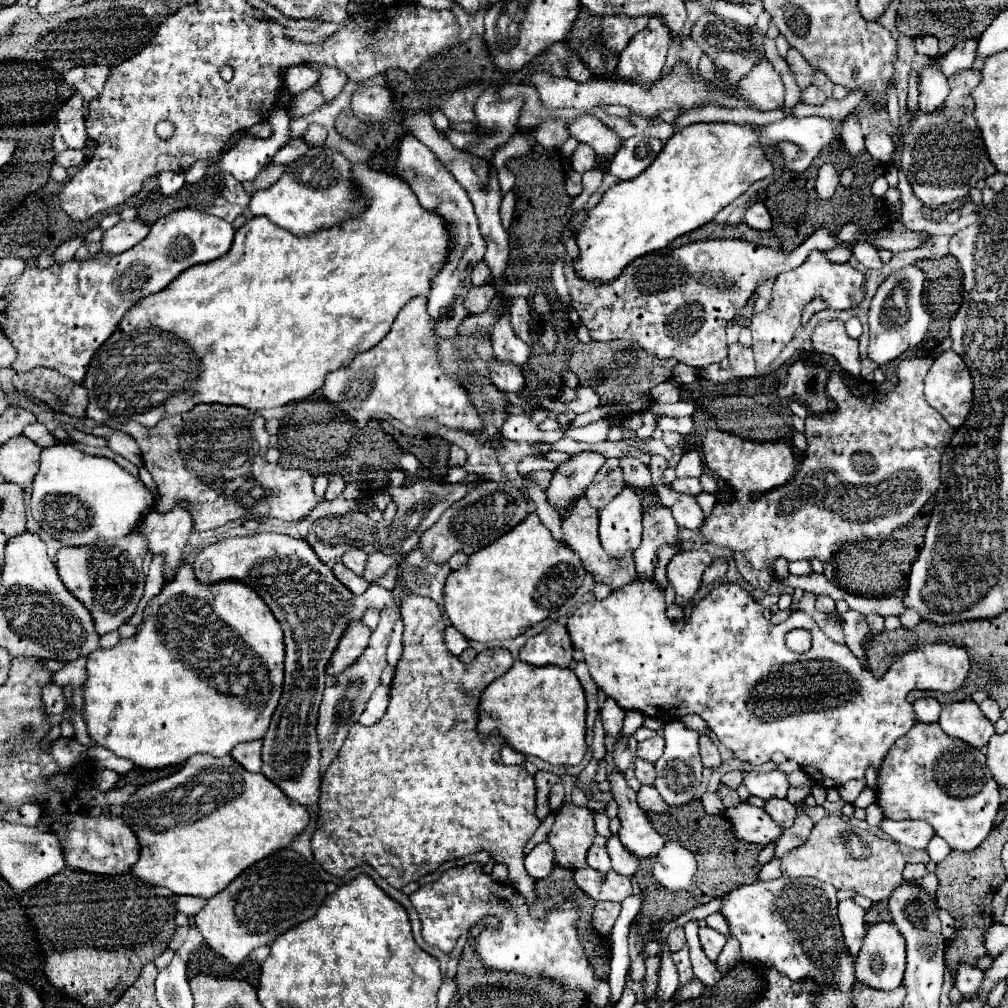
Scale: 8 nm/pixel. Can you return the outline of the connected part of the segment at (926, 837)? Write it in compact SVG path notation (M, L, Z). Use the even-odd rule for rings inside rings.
M884 818L882 826L880 826L894 842L916 848L916 850L924 850L928 846L928 842L932 840L932 836L936 834L930 824L926 822L892 822L888 818Z

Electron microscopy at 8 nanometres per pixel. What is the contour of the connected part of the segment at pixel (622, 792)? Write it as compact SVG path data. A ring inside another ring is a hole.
M608 736L604 738L606 774L608 774L608 780L610 780L612 794L618 802L618 808L620 808L620 812L618 812L618 818L622 822L622 828L618 832L620 842L636 858L654 856L664 846L664 838L652 828L644 810L636 804L636 792L628 786L624 774L614 766L614 760L612 760L614 744L616 744L616 740L612 740Z

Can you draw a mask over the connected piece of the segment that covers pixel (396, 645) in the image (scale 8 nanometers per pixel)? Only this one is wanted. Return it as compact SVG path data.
M398 620L398 624L396 624L394 632L392 632L391 634L390 643L386 654L387 662L390 666L392 666L392 668L396 668L398 660L400 660L400 656L402 656L403 652L402 630L404 630L404 624L402 624L402 620Z

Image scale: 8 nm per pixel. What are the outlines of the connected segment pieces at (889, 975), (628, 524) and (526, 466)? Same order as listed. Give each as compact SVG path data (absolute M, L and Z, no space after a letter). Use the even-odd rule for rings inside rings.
M878 922L868 928L868 934L864 938L862 950L856 956L856 980L878 990L894 990L902 984L906 968L906 946L902 940L902 934L894 924Z
M626 486L604 510L600 510L602 548L620 558L638 550L642 538L642 498Z
M528 455L524 457L518 465L518 473L523 477L540 470L549 470L555 473L558 467L558 463L548 461L545 458Z

